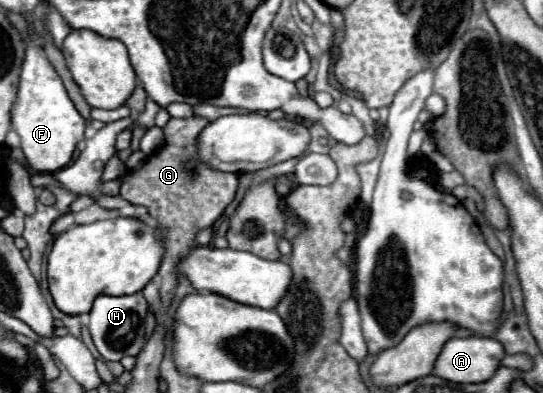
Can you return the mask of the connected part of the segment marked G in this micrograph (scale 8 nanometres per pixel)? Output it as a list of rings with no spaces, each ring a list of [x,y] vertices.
[[[191,116],[191,118],[171,118],[165,132],[165,148],[161,152],[151,154],[147,162],[135,170],[135,174],[125,174],[121,182],[119,196],[131,204],[141,204],[149,210],[149,214],[159,222],[163,236],[165,236],[165,256],[163,264],[159,268],[159,292],[161,292],[161,304],[167,310],[171,306],[171,300],[177,290],[179,282],[179,262],[191,254],[195,248],[195,236],[211,228],[223,214],[223,210],[231,204],[237,192],[237,174],[215,170],[207,164],[203,164],[197,156],[197,144],[199,134],[209,124],[207,118]]]

